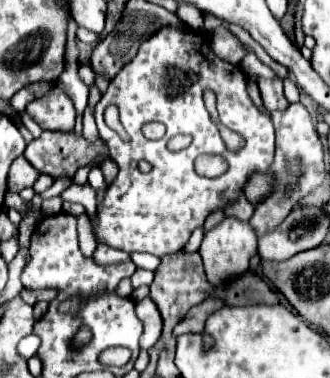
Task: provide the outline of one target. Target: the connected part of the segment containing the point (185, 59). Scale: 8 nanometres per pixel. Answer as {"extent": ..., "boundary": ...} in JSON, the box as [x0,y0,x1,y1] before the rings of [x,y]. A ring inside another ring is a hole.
{"extent":[93,28,275,256],"boundary":[[[161,28],[155,36],[151,36],[147,42],[143,42],[139,46],[139,52],[135,54],[133,60],[129,60],[119,74],[109,82],[107,92],[101,96],[101,100],[95,106],[95,120],[97,120],[97,128],[99,128],[99,136],[107,142],[109,152],[111,152],[111,160],[117,162],[119,166],[119,174],[117,178],[109,184],[107,188],[107,196],[103,200],[103,204],[97,208],[99,214],[99,222],[93,224],[97,242],[105,242],[113,248],[125,250],[125,252],[149,252],[155,256],[163,256],[163,254],[171,254],[181,250],[191,232],[201,226],[207,218],[209,212],[223,208],[229,200],[233,200],[241,190],[245,180],[249,178],[251,172],[265,172],[269,168],[269,164],[273,162],[273,150],[275,150],[275,132],[273,132],[273,124],[269,120],[269,116],[261,114],[255,104],[251,102],[251,98],[247,96],[245,90],[245,74],[233,66],[233,64],[225,64],[223,60],[219,60],[217,56],[213,56],[211,48],[209,48],[209,40],[201,34],[193,34],[191,30],[185,28]],[[205,88],[211,88],[217,96],[217,112],[219,112],[219,122],[225,124],[229,130],[237,130],[237,134],[245,140],[245,146],[237,152],[231,152],[221,134],[219,128],[215,126],[215,122],[211,120],[205,102],[203,102],[203,92]],[[109,104],[117,104],[119,112],[121,112],[121,124],[129,136],[129,140],[121,140],[117,136],[117,132],[113,132],[105,122],[103,122],[103,110]],[[145,122],[163,122],[167,126],[167,134],[161,140],[147,140],[141,134],[141,126]],[[175,134],[189,134],[193,136],[193,142],[189,144],[189,148],[181,150],[181,152],[171,152],[167,150],[167,142],[175,136]],[[201,154],[219,154],[227,160],[229,170],[223,176],[217,178],[203,178],[195,172],[193,162],[197,156]],[[139,160],[147,160],[153,168],[151,172],[143,174],[137,168]]]}

